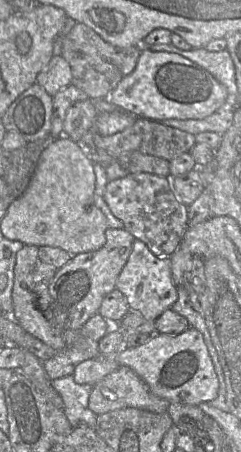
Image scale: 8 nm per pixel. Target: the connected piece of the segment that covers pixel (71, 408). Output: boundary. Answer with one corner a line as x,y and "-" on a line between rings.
70,375
52,380
52,386
63,399
63,411
71,426
88,425
94,428
98,415
88,407
93,385
77,384

